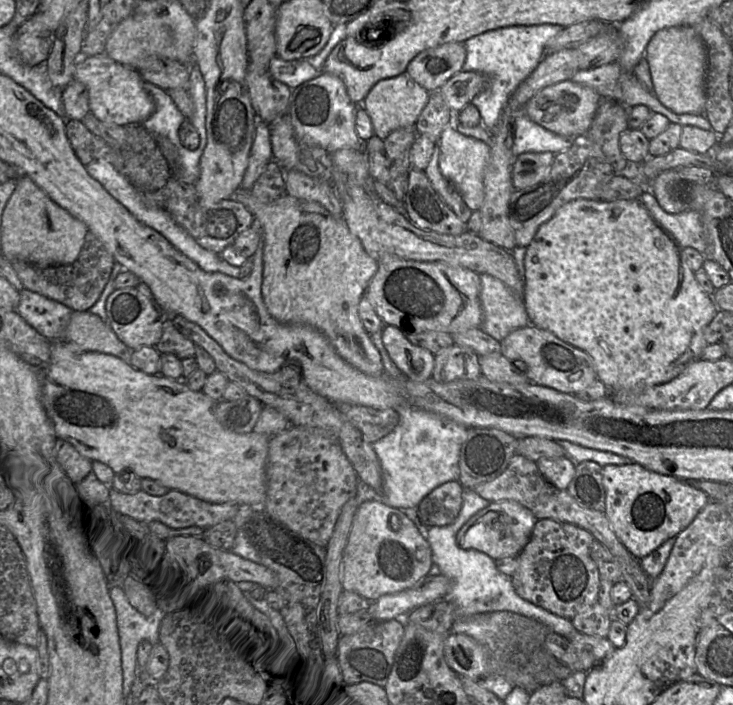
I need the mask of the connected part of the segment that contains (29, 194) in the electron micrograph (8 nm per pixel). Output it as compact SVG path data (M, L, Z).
M21 173L15 186L2 214L1 255L11 263L20 260L41 268L73 263L83 246L87 226L51 200L29 176Z

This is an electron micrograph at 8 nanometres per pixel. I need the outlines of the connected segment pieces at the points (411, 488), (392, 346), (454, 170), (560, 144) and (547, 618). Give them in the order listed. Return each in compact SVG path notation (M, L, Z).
M401 406L395 410L399 414L397 426L385 437L373 443L382 468L381 499L391 507L403 511L414 511L434 489L449 481L458 480L460 451L466 439L468 427L436 413L411 406Z
M385 325L382 341L389 357L407 380L419 383L432 377L435 355L412 343L401 329Z
M453 112L451 123L445 127L439 139L439 168L442 175L458 190L472 211L479 211L484 200L484 172L490 157L490 146L481 140L465 136L456 130L457 114Z
M519 110L514 118L514 157L526 152L551 152L558 154L568 149L573 140L557 135L541 125L533 122L524 112Z
M464 489L462 506L456 519L447 526L434 526L426 531L426 540L432 551L432 564L438 566L441 575L446 576L452 582L452 589L445 599L454 605L460 618L496 611L509 611L535 619L566 639L580 633L576 631L570 620L559 617L519 597L514 590L511 577L498 571L495 560L488 555L474 549L461 549L458 546L456 537L459 530L488 504L489 502L474 490Z

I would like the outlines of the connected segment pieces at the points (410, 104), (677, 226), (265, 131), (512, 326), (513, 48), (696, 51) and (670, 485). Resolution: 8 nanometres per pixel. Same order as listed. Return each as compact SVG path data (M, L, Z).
M405 72L379 81L361 104L371 118L374 134L384 140L395 130L414 126L421 111L427 105L430 94Z
M646 191L640 200L657 223L666 230L682 248L692 247L702 254L706 254L707 241L700 212L688 209L679 214L668 213L660 206L656 197L650 191Z
M258 120L255 126L254 140L249 154L248 165L241 183L241 188L251 190L254 182L272 158L273 153L269 125Z
M481 274L481 329L502 341L510 332L530 324L522 296L489 274Z
M559 25L511 26L490 30L465 42L466 60L462 71L479 72L488 77L488 86L472 104L481 115L482 125L492 131L498 124L511 95L536 69L548 53L548 44L564 28Z
M688 25L672 26L657 32L650 40L645 58L651 70L654 94L676 113L704 113L708 53L705 44Z
M637 463L605 465L601 477L605 492L603 512L617 538L639 561L686 529L710 501L705 492L690 482L650 471Z

